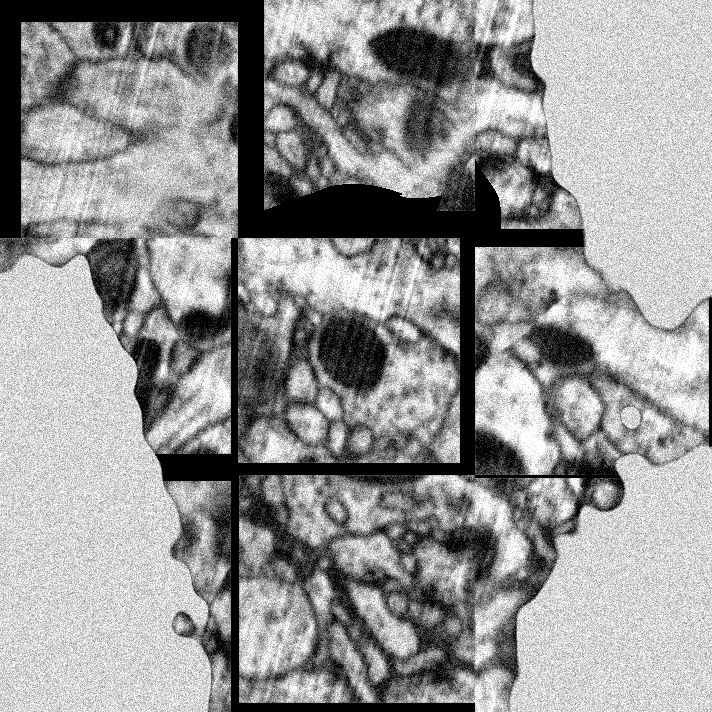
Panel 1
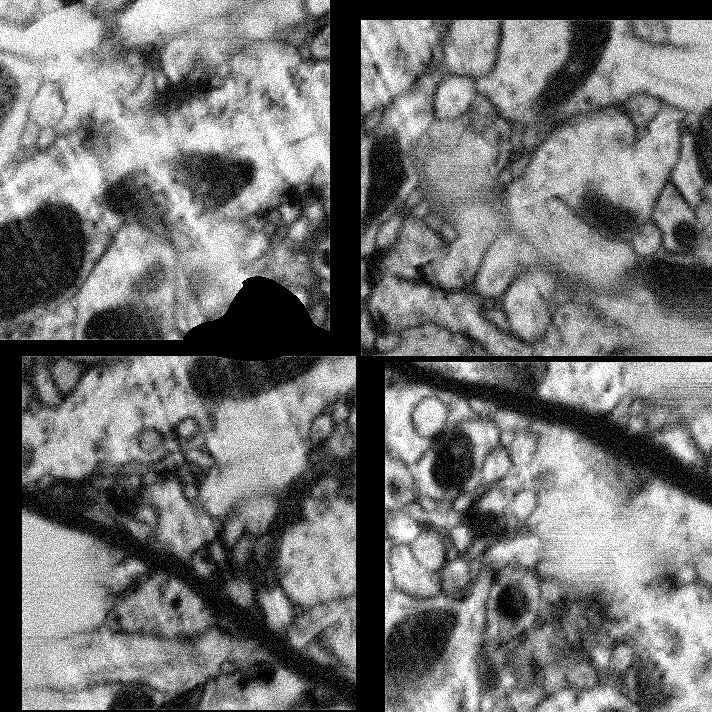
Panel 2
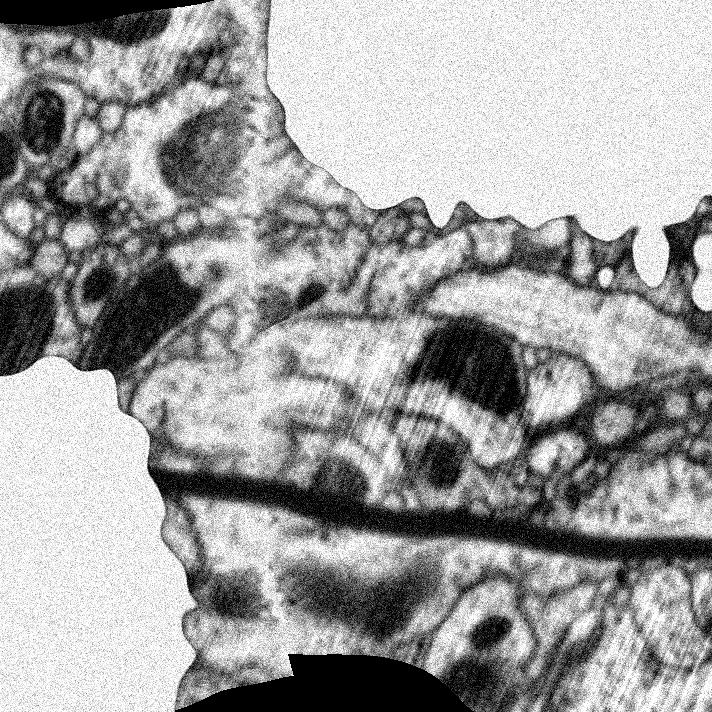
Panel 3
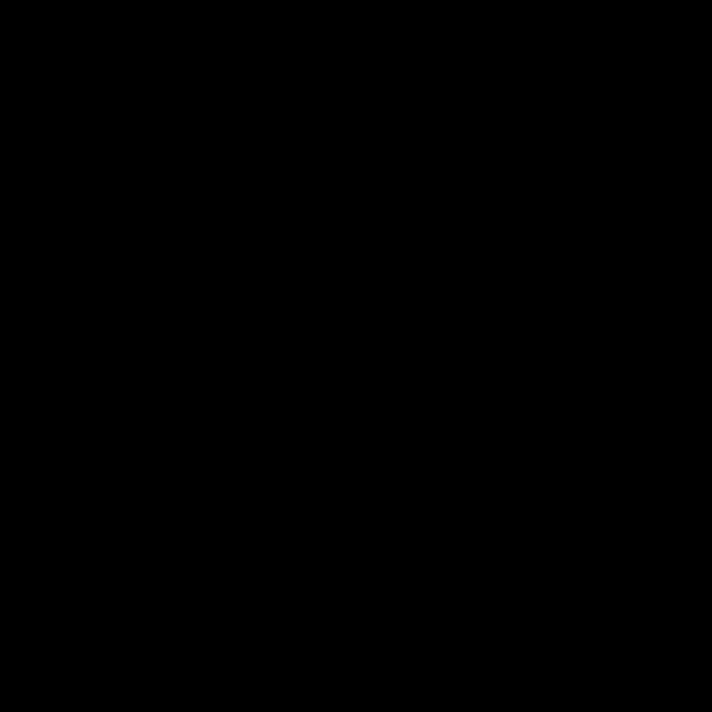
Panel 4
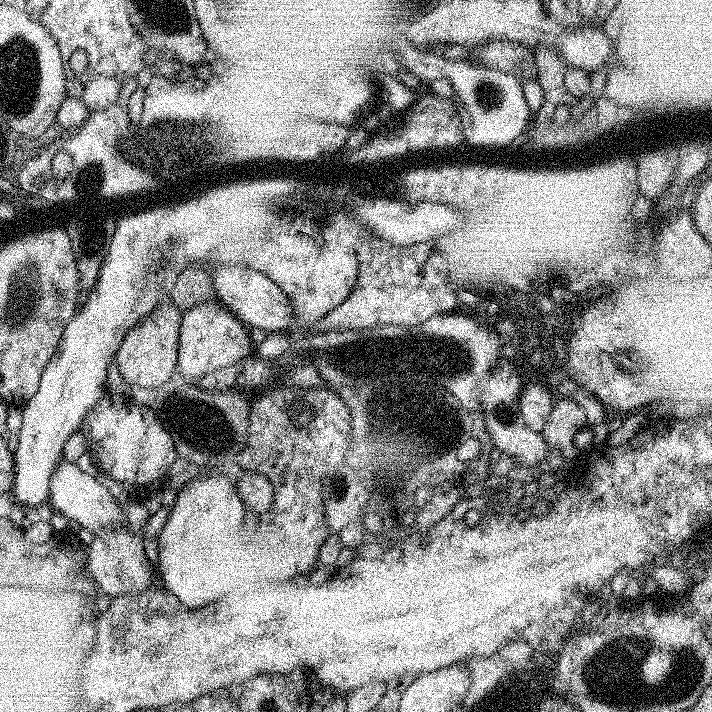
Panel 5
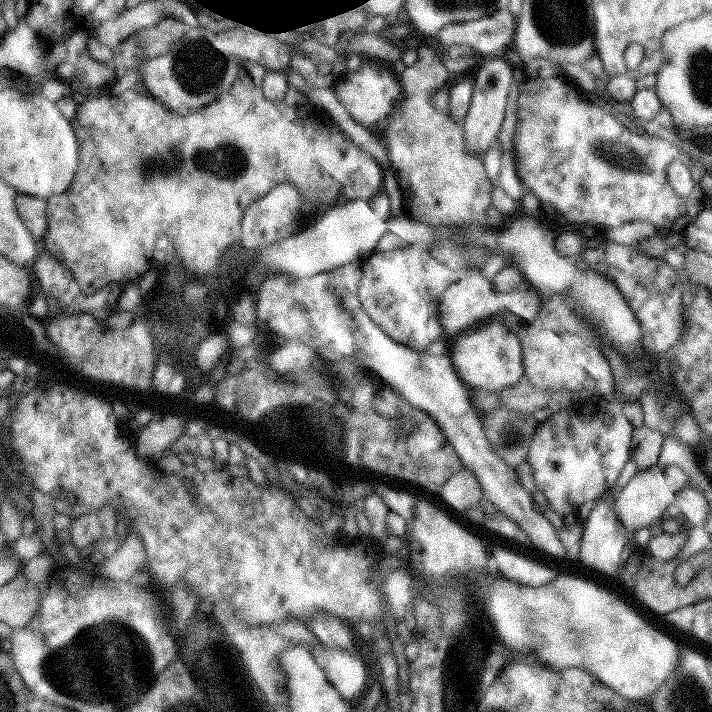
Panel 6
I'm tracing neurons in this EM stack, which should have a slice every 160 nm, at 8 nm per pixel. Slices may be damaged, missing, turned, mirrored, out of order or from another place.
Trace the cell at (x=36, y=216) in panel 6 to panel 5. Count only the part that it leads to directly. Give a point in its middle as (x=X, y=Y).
(x=654, y=172)

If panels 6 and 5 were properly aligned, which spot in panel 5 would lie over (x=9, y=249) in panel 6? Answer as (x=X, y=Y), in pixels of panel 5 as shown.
(x=659, y=208)

